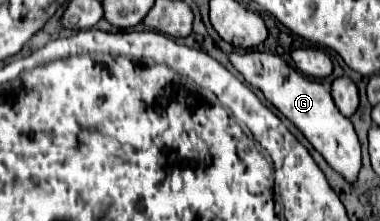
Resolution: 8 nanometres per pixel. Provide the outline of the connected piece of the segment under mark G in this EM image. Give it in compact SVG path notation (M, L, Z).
M231 51L229 61L249 85L261 89L265 99L273 103L307 137L307 141L325 157L325 161L337 173L341 173L347 181L355 179L361 167L361 145L351 121L341 115L341 111L337 111L333 97L323 87L323 83L297 73L279 55L265 51Z

